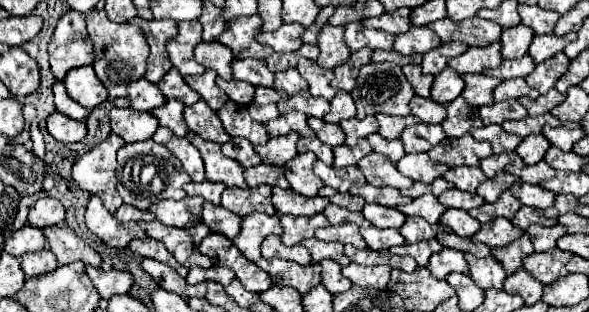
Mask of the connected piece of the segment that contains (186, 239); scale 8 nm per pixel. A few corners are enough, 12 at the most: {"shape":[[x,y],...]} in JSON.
{"shape":[[139,223],[147,237],[161,241],[185,267],[211,267],[199,241],[205,223],[177,229]]}

